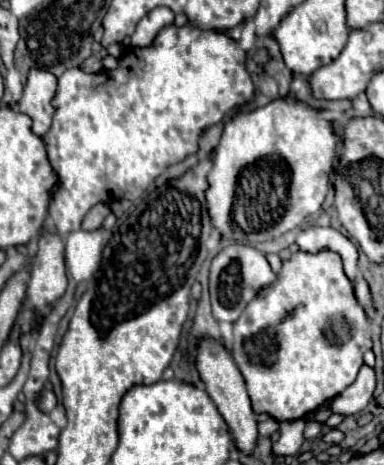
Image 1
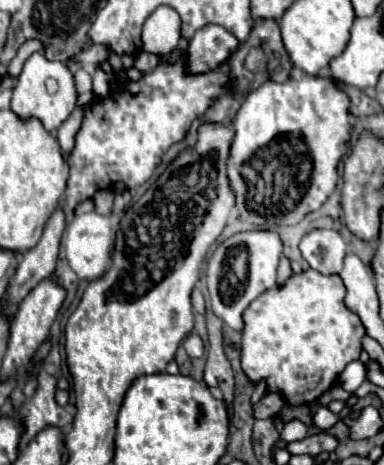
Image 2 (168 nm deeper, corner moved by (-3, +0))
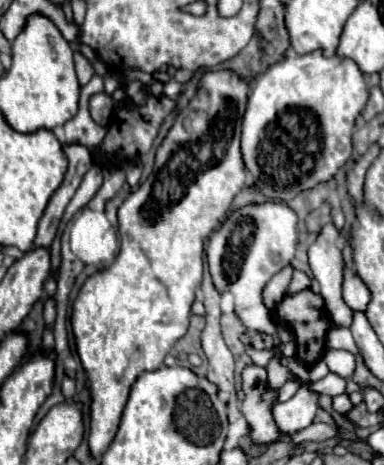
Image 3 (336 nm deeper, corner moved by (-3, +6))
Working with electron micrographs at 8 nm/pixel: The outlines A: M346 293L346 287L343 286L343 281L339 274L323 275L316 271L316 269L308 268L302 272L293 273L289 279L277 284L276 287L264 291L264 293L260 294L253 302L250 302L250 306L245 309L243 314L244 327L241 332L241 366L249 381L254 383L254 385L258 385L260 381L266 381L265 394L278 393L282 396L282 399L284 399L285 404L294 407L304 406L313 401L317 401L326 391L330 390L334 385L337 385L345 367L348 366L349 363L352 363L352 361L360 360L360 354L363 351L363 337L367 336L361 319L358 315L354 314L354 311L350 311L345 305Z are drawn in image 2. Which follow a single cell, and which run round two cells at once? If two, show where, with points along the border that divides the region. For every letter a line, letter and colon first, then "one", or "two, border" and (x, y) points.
A: one

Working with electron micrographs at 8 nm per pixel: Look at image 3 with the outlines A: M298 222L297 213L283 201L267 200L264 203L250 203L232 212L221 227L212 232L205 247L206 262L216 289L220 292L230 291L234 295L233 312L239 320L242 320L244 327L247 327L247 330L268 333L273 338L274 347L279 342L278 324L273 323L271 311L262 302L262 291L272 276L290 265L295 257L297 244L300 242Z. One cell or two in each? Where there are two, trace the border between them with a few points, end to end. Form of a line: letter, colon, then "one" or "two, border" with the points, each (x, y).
A: one

